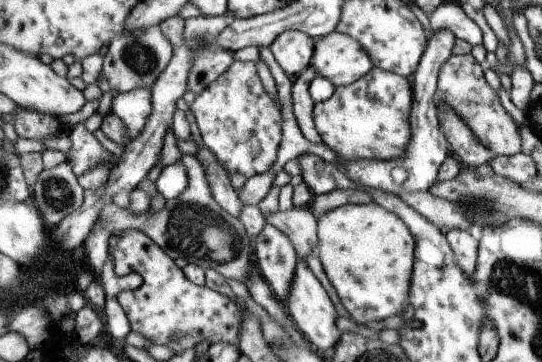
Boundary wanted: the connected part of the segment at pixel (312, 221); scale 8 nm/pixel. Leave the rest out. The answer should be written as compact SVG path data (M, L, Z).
M310 209L272 212L267 222L280 228L293 241L300 259L310 254L319 256L318 218Z

